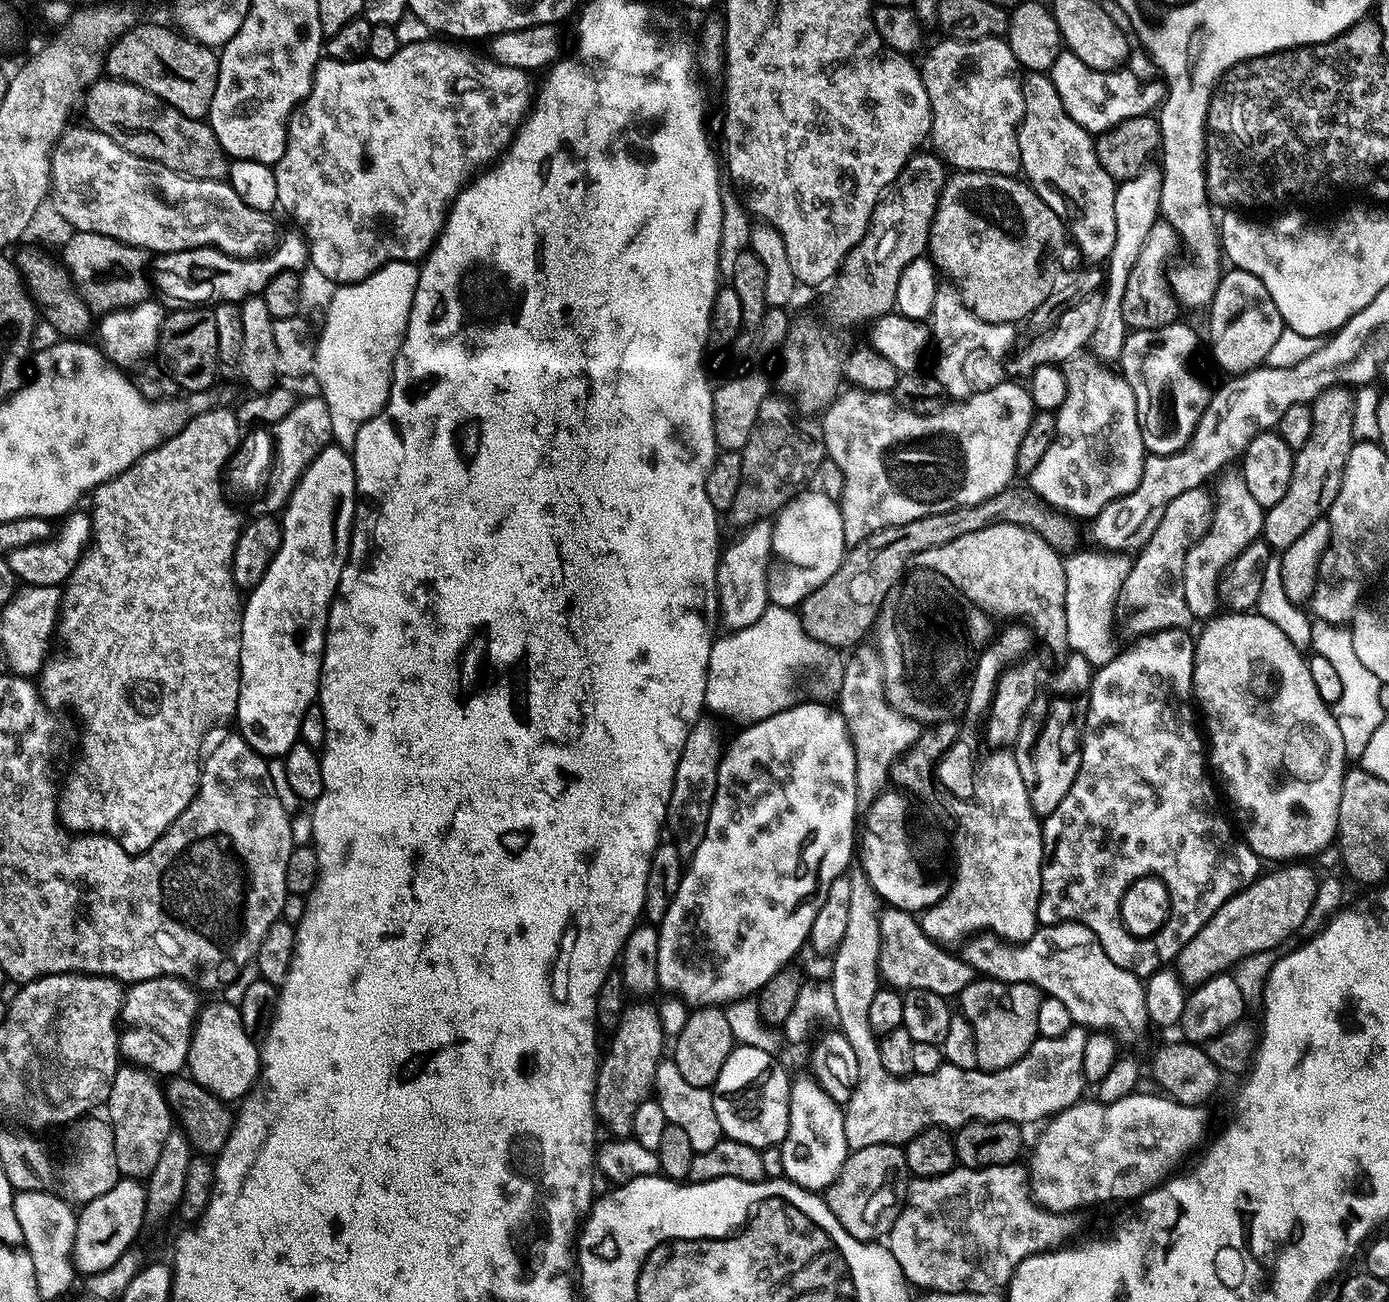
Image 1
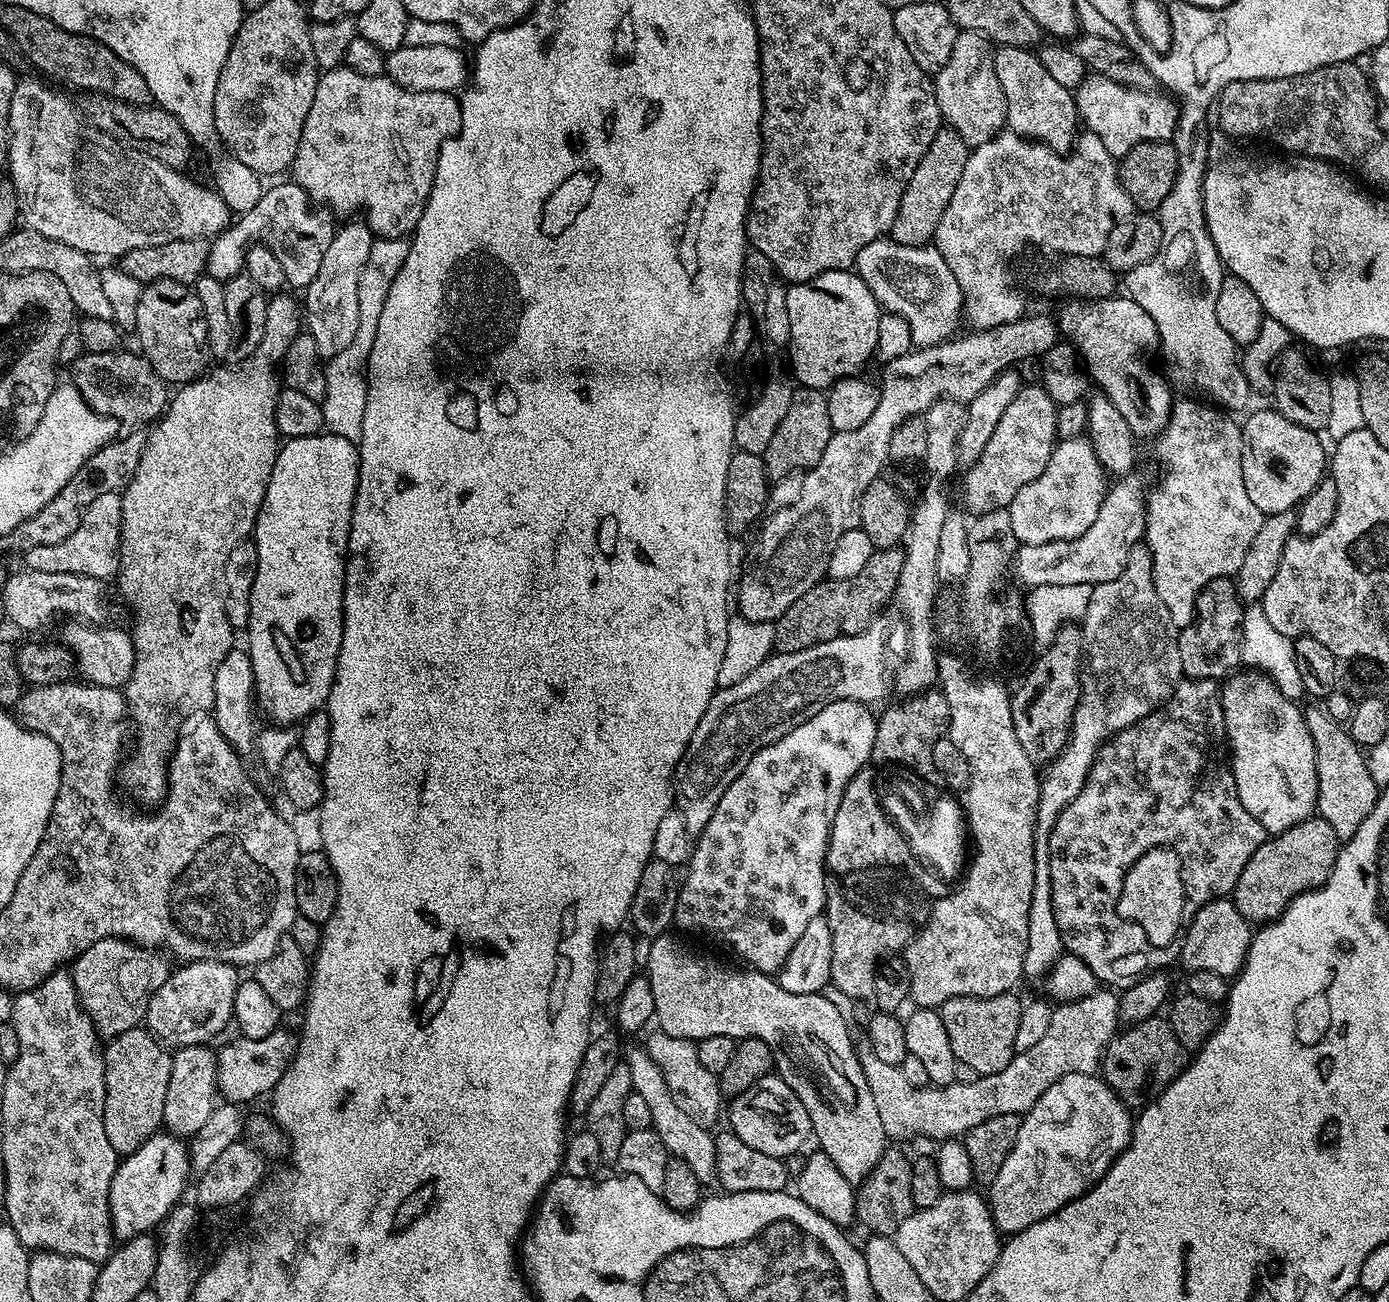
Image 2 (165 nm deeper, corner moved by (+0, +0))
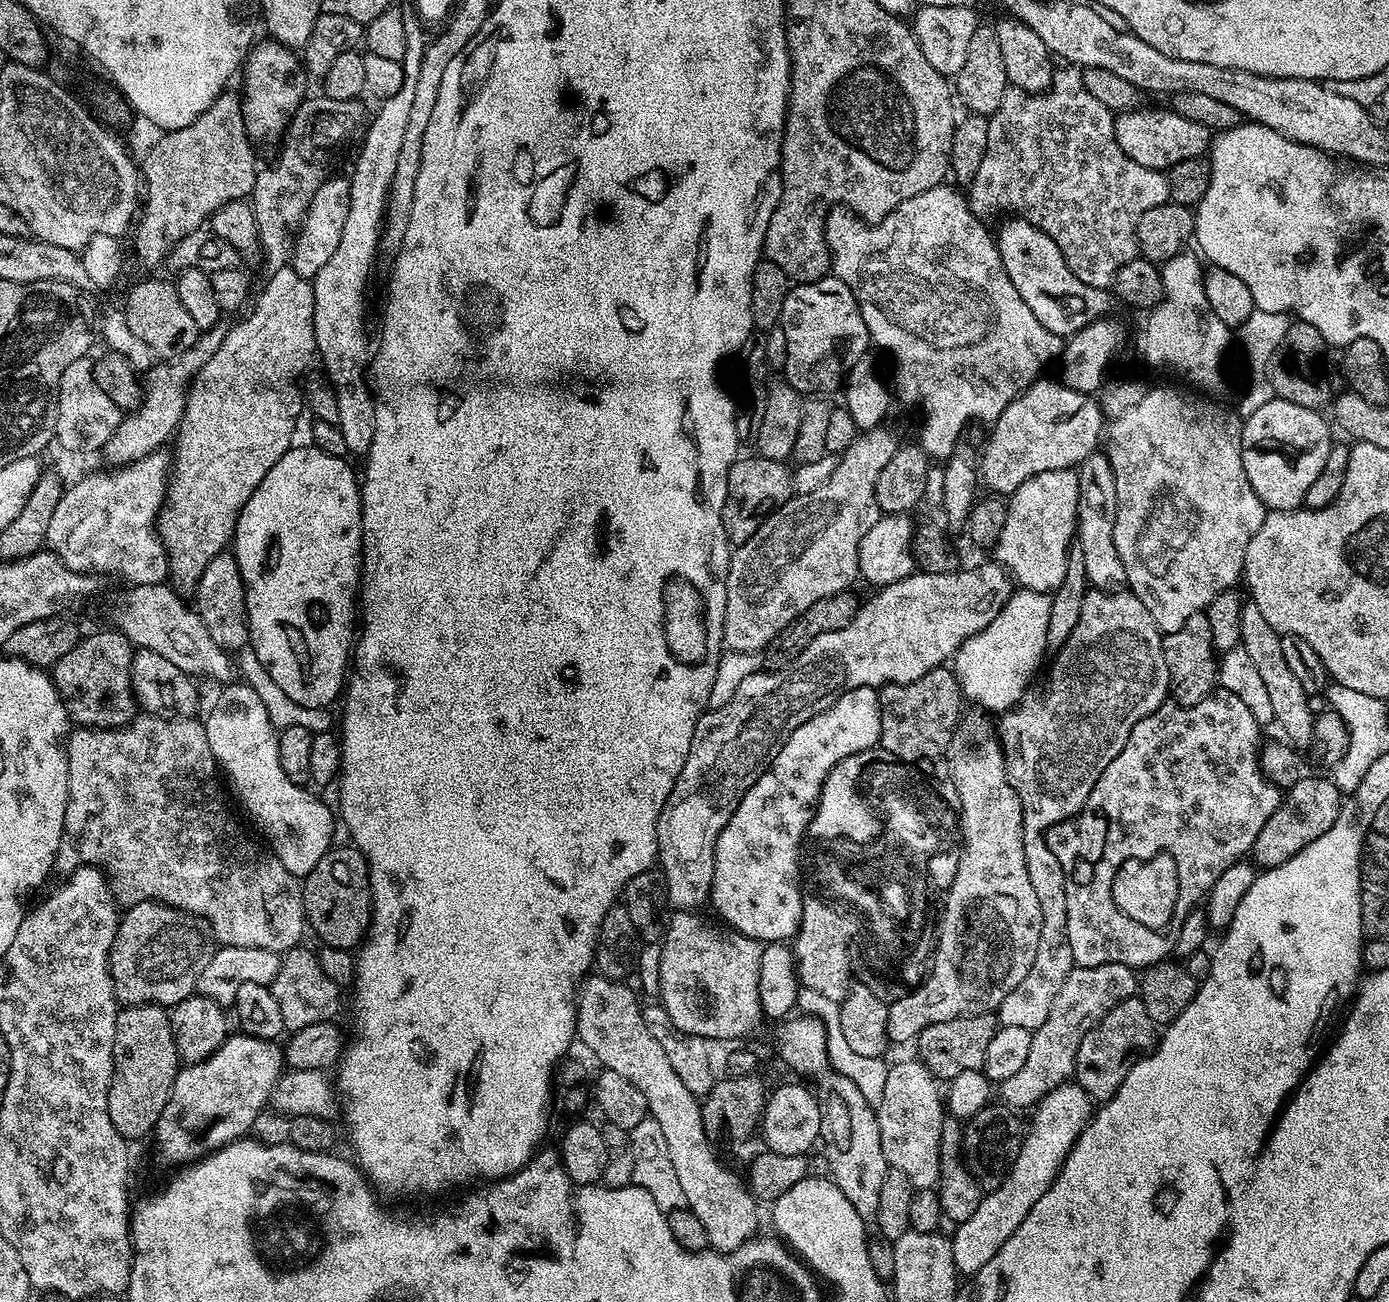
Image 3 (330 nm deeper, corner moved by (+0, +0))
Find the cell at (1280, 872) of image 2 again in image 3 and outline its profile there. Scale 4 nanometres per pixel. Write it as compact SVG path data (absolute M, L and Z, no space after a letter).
M1303 775L1298 782L1287 789L1278 810L1270 816L1266 826L1262 826L1252 847L1251 859L1264 870L1282 866L1282 862L1290 862L1294 854L1310 846L1314 838L1322 838L1326 830L1330 830L1330 826L1337 821L1342 804L1342 793L1333 779Z

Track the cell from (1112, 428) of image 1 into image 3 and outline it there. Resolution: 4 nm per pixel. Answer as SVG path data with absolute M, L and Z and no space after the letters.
M1071 468L1038 474L1022 482L1022 486L1018 486L1018 490L1011 493L1007 501L1006 526L1002 526L1000 541L994 545L994 560L1008 571L1008 575L1021 589L1051 594L1058 586L1062 586L1062 578L1066 578L1068 550L1077 535L1078 496L1079 474Z

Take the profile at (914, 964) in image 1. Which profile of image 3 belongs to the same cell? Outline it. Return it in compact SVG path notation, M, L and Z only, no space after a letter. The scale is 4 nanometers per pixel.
M816 900L804 903L800 928L794 937L796 974L803 987L837 1002L844 999L854 980L853 959L845 951L847 936L847 923L837 917L837 911L829 911L822 904L817 904Z

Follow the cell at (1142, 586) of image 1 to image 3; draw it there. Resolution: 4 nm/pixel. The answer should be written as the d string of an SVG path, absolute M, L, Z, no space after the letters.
M1130 590L1088 591L1082 602L1082 618L1078 618L1078 626L1074 626L1068 641L1060 648L1055 649L1054 656L1056 656L1056 661L1048 668L1048 689L1041 696L1025 695L1020 703L1013 708L1009 708L999 717L999 720L1001 719L1000 730L998 726L998 739L1001 748L1004 750L1004 765L1022 806L1026 870L1030 874L1031 884L1034 885L1034 894L1038 894L1038 906L1042 906L1042 934L1038 938L1038 954L1034 954L1030 974L1026 974L1026 978L1022 978L1022 982L1018 982L1018 986L1014 986L1014 990L1010 990L1010 994L1006 994L1006 998L1002 998L998 1009L998 1020L1003 1026L1022 1026L1022 1030L1031 1033L1040 1028L1042 1022L1046 1022L1046 1017L1050 1015L1050 1006L1054 1006L1054 998L1058 998L1058 990L1062 990L1062 982L1066 982L1066 978L1074 967L1070 954L1070 938L1066 934L1066 874L1062 870L1058 858L1054 858L1054 854L1050 854L1050 846L1046 846L1044 841L1044 833L1050 826L1054 826L1063 820L1071 820L1083 810L1084 805L1088 803L1090 798L1090 790L1094 790L1094 782L1098 782L1102 770L1106 770L1106 766L1110 766L1110 762L1114 762L1114 758L1118 758L1122 746L1126 746L1126 742L1130 738L1130 730L1134 730L1134 726L1138 722L1142 722L1142 718L1146 718L1151 712L1158 710L1160 705L1169 699L1172 682L1170 670L1166 666L1166 658L1164 657L1164 636L1154 622L1150 610L1146 610L1146 606L1142 606L1142 602Z

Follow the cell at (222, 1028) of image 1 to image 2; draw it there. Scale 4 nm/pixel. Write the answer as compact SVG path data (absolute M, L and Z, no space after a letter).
M285 1030L266 1034L266 1038L246 1038L240 1036L232 1040L224 1049L216 1052L216 1087L225 1101L248 1106L259 1096L267 1097L288 1069L292 1055L296 1052L297 1037Z

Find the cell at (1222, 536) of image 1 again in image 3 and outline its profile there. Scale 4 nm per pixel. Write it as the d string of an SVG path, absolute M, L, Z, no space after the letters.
M1149 387L1138 406L1115 417L1106 428L1118 446L1114 460L1109 460L1117 483L1114 545L1125 567L1127 587L1150 610L1164 634L1178 630L1190 614L1204 612L1209 602L1241 579L1250 538L1258 534L1266 511L1242 470L1241 417L1211 404L1203 395L1188 392Z

